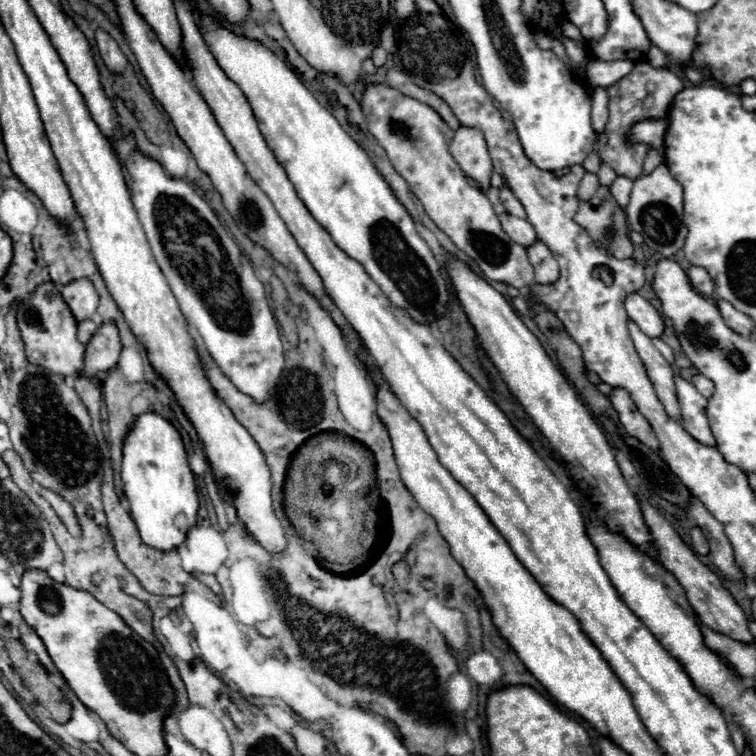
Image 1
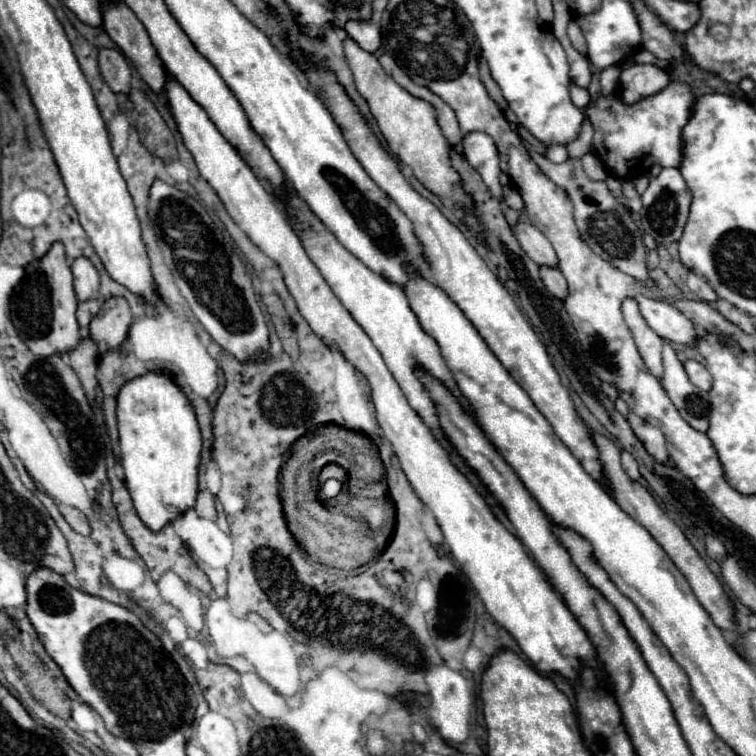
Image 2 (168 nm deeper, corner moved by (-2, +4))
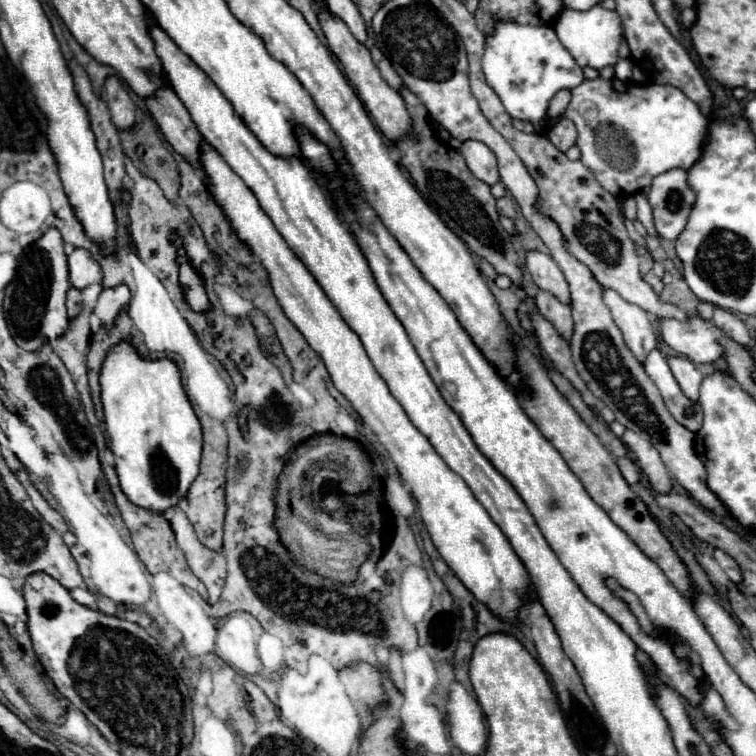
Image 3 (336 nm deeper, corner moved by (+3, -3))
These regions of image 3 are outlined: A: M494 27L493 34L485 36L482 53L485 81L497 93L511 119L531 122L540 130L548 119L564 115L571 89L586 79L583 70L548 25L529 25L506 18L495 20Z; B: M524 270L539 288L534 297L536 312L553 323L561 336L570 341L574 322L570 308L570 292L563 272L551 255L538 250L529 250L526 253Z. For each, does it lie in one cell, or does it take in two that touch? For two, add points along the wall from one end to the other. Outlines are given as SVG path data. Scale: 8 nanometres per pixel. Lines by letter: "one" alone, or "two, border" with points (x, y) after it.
A: two, border (570, 89), (561, 89), (550, 100), (547, 119)
B: two, border (539, 289), (543, 288), (551, 292), (569, 305)

